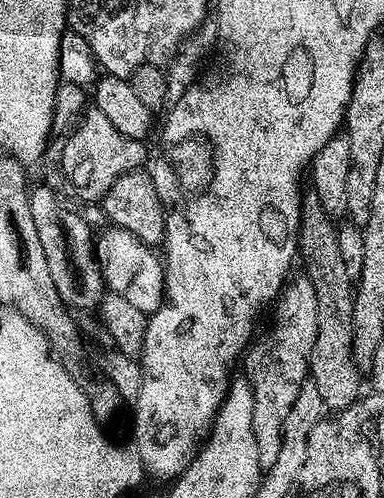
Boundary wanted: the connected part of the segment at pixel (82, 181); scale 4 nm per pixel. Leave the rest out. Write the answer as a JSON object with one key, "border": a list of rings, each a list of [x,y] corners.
{"border":[[[93,106],[84,113],[80,123],[68,133],[59,168],[60,171],[65,171],[66,178],[73,183],[74,190],[83,199],[100,202],[120,176],[136,172],[144,165],[141,163],[145,160],[145,147],[142,141],[127,138],[127,134],[119,134],[119,130],[111,121]]]}

